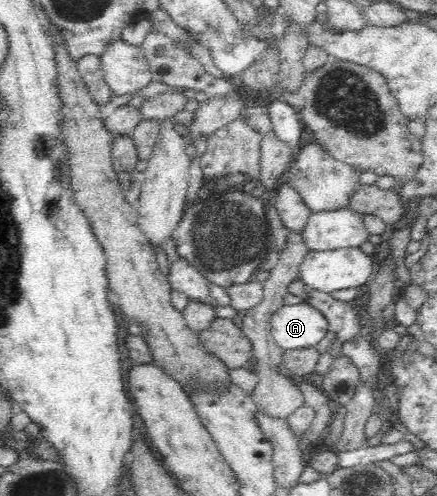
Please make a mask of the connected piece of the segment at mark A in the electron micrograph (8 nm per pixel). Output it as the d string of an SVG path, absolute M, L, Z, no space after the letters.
M305 301L284 305L270 321L272 339L284 351L316 348L329 332L326 317Z

